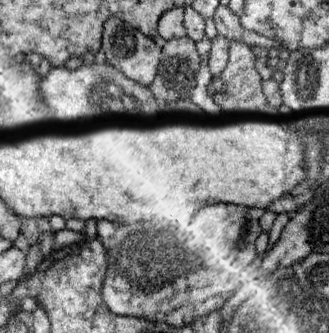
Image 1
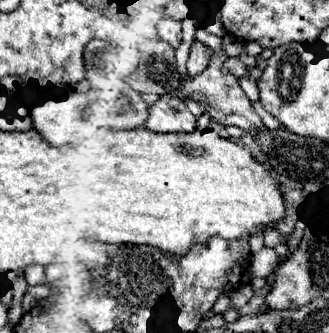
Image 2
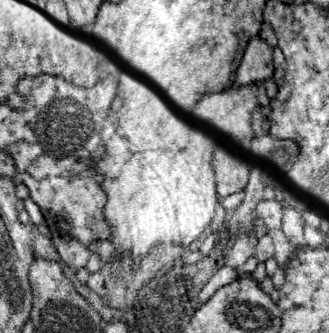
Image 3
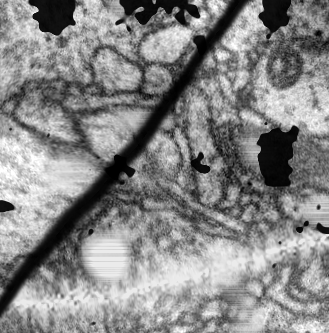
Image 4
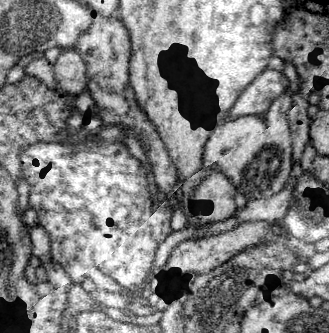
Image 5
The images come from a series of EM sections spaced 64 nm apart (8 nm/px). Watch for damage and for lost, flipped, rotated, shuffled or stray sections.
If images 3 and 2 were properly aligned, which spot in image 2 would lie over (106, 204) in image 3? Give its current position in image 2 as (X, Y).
(219, 232)

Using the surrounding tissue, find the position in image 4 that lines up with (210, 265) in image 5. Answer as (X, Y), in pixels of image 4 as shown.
(219, 167)

